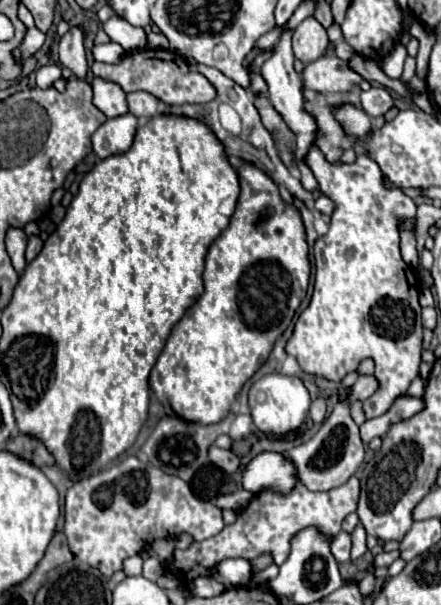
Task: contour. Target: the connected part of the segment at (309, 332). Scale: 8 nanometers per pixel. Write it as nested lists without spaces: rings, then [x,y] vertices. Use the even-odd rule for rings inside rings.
[[[308,151],[306,163],[310,165],[320,191],[334,199],[334,213],[330,221],[328,233],[322,237],[322,243],[314,245],[314,293],[310,305],[302,311],[294,325],[294,333],[286,343],[286,353],[296,357],[304,373],[322,375],[332,381],[340,381],[346,373],[356,371],[362,359],[372,357],[376,363],[376,377],[380,381],[380,389],[364,401],[366,419],[374,419],[384,415],[390,405],[408,389],[414,377],[418,377],[418,367],[422,363],[422,321],[420,321],[420,303],[418,303],[418,279],[414,271],[400,255],[400,221],[416,215],[416,205],[410,197],[406,197],[398,187],[386,189],[382,185],[382,171],[376,163],[360,155],[356,163],[340,167],[332,167],[324,163],[324,155],[320,151]]]

